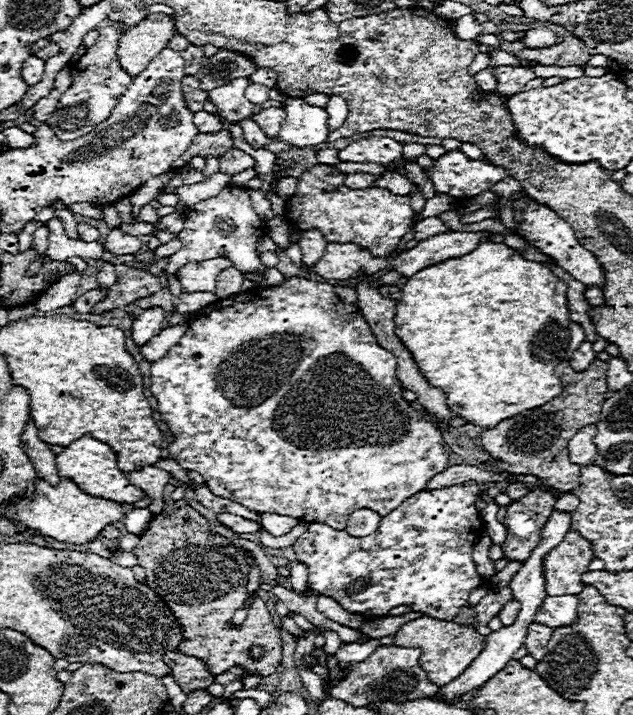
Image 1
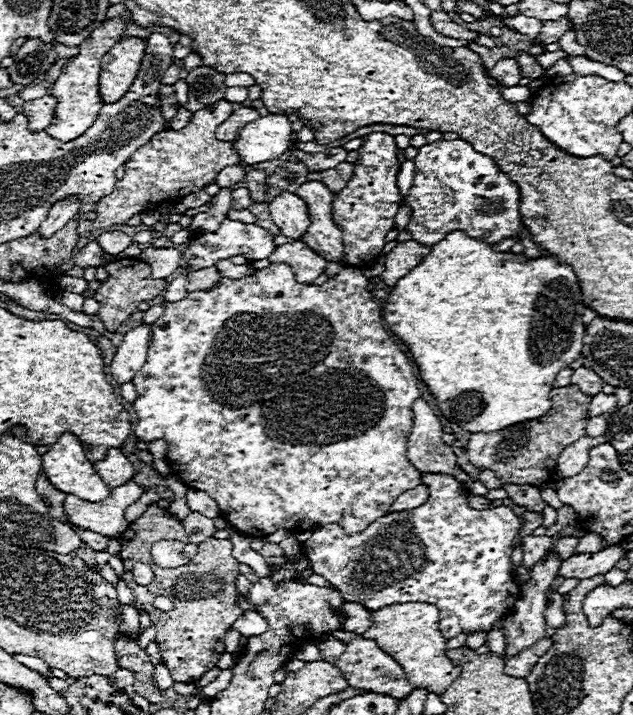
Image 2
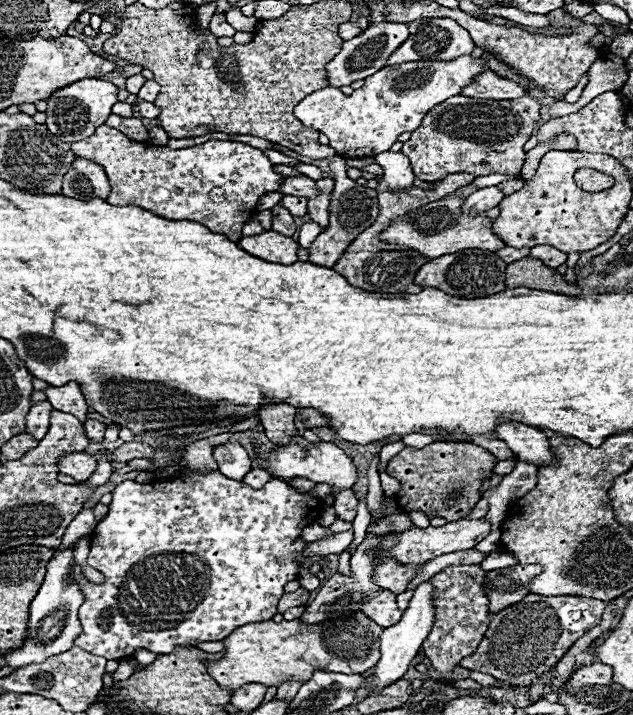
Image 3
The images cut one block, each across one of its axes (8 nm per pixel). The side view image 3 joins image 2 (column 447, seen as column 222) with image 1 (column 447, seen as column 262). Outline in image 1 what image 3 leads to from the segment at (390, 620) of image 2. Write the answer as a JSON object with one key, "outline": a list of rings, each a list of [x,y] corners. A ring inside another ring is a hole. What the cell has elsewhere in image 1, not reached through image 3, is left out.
{"outline":[[[424,616],[402,624],[394,636],[394,644],[422,648],[420,666],[428,672],[428,678],[434,680],[434,684],[446,686],[452,680],[456,680],[478,658],[478,654],[484,650],[486,636],[478,634],[478,630],[472,626],[460,626],[454,622]]]}

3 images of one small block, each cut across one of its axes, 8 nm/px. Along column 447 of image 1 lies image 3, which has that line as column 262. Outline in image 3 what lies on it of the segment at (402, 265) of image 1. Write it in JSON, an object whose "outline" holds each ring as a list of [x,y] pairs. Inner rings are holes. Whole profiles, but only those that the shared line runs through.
{"outline":[[[266,230],[256,236],[242,236],[238,240],[238,246],[246,250],[248,254],[262,258],[266,262],[276,262],[276,264],[294,264],[296,262],[296,250],[298,242],[282,236],[278,232]]]}

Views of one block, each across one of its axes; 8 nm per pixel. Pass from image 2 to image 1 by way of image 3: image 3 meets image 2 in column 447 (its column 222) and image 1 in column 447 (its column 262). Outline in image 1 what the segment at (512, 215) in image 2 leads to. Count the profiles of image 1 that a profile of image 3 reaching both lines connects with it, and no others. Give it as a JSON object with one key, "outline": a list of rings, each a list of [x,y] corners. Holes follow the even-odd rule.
{"outline":[[[450,150],[434,160],[434,168],[428,168],[428,174],[436,180],[436,194],[452,196],[456,202],[486,192],[508,176],[502,168],[486,160],[470,160],[460,150]]]}

